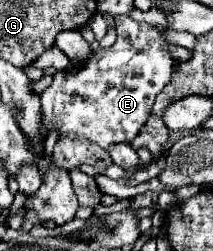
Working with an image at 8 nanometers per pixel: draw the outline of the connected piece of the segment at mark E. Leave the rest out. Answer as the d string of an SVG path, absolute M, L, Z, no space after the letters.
M117 16L117 42L105 50L93 54L93 58L77 68L75 72L59 70L53 76L51 86L41 94L41 118L45 128L53 128L63 136L79 136L87 138L93 144L109 150L115 144L129 144L145 126L151 116L151 108L155 104L157 94L171 82L171 76L179 64L177 58L169 52L167 38L153 26L135 22L129 16Z

